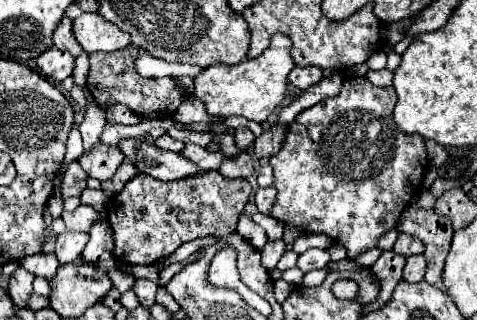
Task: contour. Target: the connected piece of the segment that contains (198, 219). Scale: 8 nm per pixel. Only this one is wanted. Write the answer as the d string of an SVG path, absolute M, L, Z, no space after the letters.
M208 170L208 172L202 172L200 176L172 180L172 182L162 182L146 174L138 174L116 196L116 202L109 202L108 205L108 222L114 230L114 242L116 242L114 256L122 264L154 264L166 258L168 254L172 254L184 242L190 242L202 236L227 236L236 230L238 216L242 214L250 198L250 192L252 188L248 180L228 180L216 170Z

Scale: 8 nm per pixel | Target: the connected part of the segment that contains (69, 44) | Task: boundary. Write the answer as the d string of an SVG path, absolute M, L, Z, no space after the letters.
M68 16L62 18L62 22L60 22L60 26L56 28L56 32L54 32L52 38L54 38L56 48L60 48L62 52L70 52L74 58L78 58L80 54L84 54L82 46L78 44L78 40L76 40L74 34L72 34L72 20L70 20Z

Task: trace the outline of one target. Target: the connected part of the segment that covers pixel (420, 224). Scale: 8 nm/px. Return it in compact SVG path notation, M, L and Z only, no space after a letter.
M408 206L398 224L398 232L416 236L426 246L426 282L430 286L438 286L442 292L446 292L446 286L442 284L442 272L444 272L444 260L452 242L452 224L448 218L434 214L434 210L422 210L416 206Z

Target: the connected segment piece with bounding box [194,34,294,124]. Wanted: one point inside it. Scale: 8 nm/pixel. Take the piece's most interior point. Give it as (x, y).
(254, 88)

